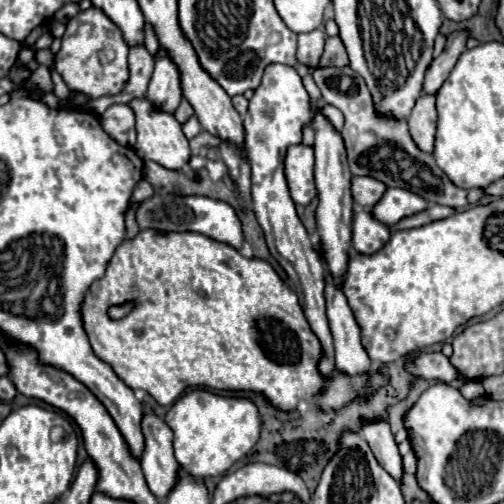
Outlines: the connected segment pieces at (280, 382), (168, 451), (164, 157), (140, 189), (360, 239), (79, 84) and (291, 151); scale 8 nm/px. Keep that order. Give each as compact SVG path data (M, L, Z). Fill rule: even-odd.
M142 229L136 237L132 239L124 239L112 259L108 261L106 267L106 275L98 281L94 281L82 301L82 323L84 323L84 331L90 339L92 351L96 353L98 359L102 359L104 363L108 363L112 367L112 371L130 387L130 389L144 389L148 391L160 405L172 405L188 387L206 387L206 389L214 389L214 391L260 391L264 393L264 397L282 411L294 411L300 399L312 401L322 409L338 409L344 403L348 403L354 393L364 389L364 383L368 381L368 375L358 375L358 377L346 377L346 375L336 375L332 377L332 381L320 381L320 373L316 373L316 361L320 359L320 341L316 339L316 335L312 333L304 311L298 303L296 293L284 285L284 281L278 277L278 273L272 269L270 263L262 261L262 259L246 259L242 257L234 247L214 241L202 233L192 233L192 231L184 231L184 233L176 233L176 231L156 231L156 229ZM124 303L132 303L132 311L122 317L122 319L110 319L108 309L114 305L124 305Z
M146 409L142 417L142 435L144 453L140 465L146 483L158 499L164 499L174 487L178 473L178 461L172 453L172 429L168 429L152 409Z
M146 97L142 99L132 99L128 107L136 115L136 133L138 133L138 143L136 143L136 153L140 153L142 159L156 161L168 169L180 169L188 163L190 159L190 147L188 139L182 133L182 125L176 121L172 113L164 113L156 109Z
M140 181L138 185L136 185L136 189L134 189L134 195L132 195L132 203L140 203L140 201L146 201L146 199L150 199L154 195L154 189L152 189L152 185L148 183L148 181Z
M362 209L354 215L352 225L352 247L362 255L372 255L384 247L390 239L390 231L386 225L378 223L368 209Z
M90 7L86 11L80 11L76 17L72 17L66 23L66 33L62 37L62 47L56 53L54 67L62 75L68 89L80 91L92 99L98 99L102 95L116 95L126 87L126 81L128 81L126 57L128 57L128 43L124 41L118 25L112 23L102 9ZM106 45L110 45L116 55L112 63L100 65L98 51L102 51Z
M292 145L286 151L284 173L294 203L308 205L316 197L314 187L314 149L308 145Z

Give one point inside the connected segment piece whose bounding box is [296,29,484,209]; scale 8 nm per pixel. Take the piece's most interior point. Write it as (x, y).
(382, 148)

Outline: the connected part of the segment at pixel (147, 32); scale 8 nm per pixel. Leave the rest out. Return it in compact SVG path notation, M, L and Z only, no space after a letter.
M150 23L144 25L144 44L149 53L155 58L159 49L159 42L156 33L154 33L154 27Z

